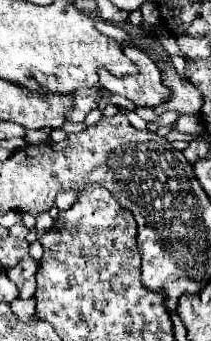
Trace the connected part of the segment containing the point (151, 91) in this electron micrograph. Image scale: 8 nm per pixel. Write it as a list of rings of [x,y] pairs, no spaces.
[[[125,46],[125,54],[139,66],[139,74],[115,78],[109,72],[101,70],[99,72],[101,86],[111,90],[113,94],[129,98],[135,106],[157,108],[165,104],[165,100],[171,98],[171,90],[163,84],[161,70],[157,68],[157,64],[135,46]]]

